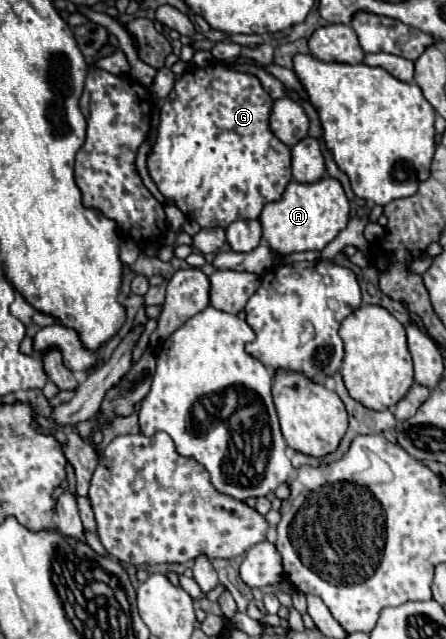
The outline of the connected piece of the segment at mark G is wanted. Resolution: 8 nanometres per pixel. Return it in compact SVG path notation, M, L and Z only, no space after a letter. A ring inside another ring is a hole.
M212 62L208 66L202 66L202 68L200 66L192 66L190 70L186 70L182 74L182 78L174 84L172 92L168 94L168 98L162 104L156 144L154 144L154 148L152 148L150 156L148 156L148 172L150 172L152 180L156 182L158 190L164 194L164 198L168 202L176 204L190 220L198 222L202 228L214 228L214 226L226 228L226 226L230 226L236 220L258 220L262 208L268 202L280 200L282 192L286 190L286 184L290 184L290 180L292 180L292 172L290 172L290 148L286 144L282 144L274 136L274 132L270 132L270 104L272 104L270 94L262 88L262 82L254 74L250 74L250 72L234 70L234 68L230 68L228 64L222 64L222 62Z

